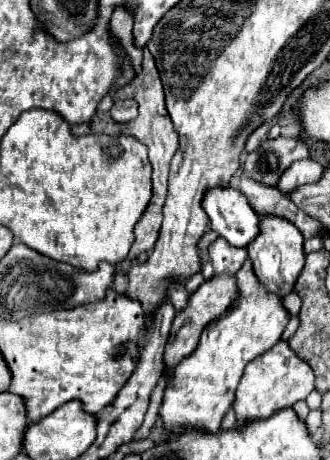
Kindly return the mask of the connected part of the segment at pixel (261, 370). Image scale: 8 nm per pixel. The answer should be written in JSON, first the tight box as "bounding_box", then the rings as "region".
{"bounding_box":[233,340,313,426],"region":[[[279,340],[269,352],[261,354],[247,364],[245,374],[239,382],[239,392],[233,402],[237,416],[237,426],[245,426],[253,420],[265,420],[283,408],[291,408],[295,402],[305,400],[313,390],[313,370],[295,352],[285,340]]]}

